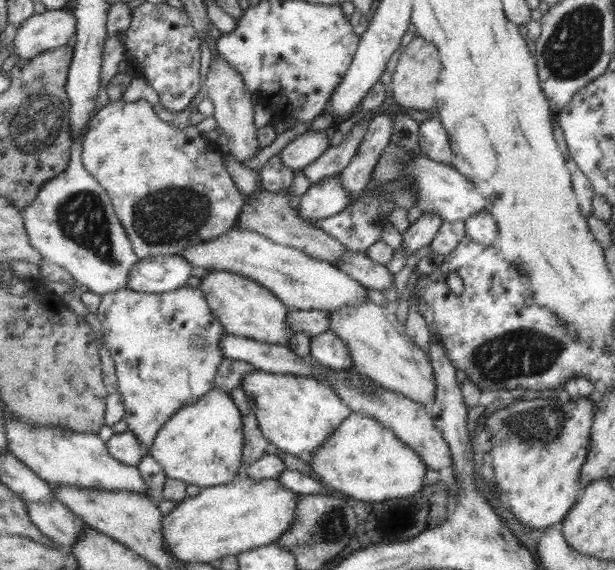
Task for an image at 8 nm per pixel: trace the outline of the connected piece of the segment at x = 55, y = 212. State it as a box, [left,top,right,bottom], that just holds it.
[21,125,141,295]

